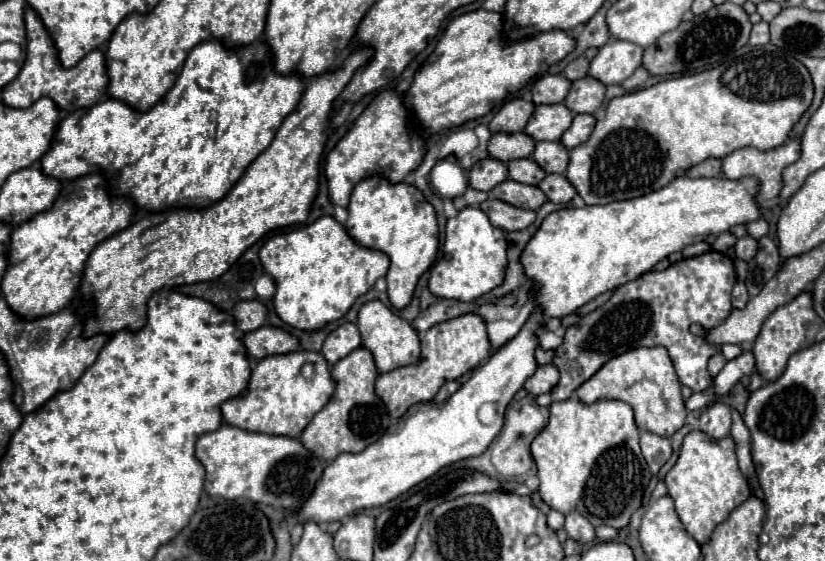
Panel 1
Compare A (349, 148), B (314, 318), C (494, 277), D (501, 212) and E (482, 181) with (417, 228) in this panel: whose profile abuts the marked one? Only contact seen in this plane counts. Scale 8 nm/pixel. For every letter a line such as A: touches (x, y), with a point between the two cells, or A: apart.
A: touches (369, 176)
B: touches (370, 248)
C: touches (435, 261)
D: apart
E: apart

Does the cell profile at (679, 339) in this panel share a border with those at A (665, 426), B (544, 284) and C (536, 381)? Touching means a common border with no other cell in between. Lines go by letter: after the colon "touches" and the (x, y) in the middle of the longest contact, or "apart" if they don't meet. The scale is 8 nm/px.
A: touches (629, 350)
B: touches (632, 280)
C: touches (558, 379)

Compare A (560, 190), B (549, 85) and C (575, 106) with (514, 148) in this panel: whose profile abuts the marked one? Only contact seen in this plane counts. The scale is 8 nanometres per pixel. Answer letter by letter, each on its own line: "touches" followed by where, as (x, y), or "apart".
A: apart
B: apart
C: apart

